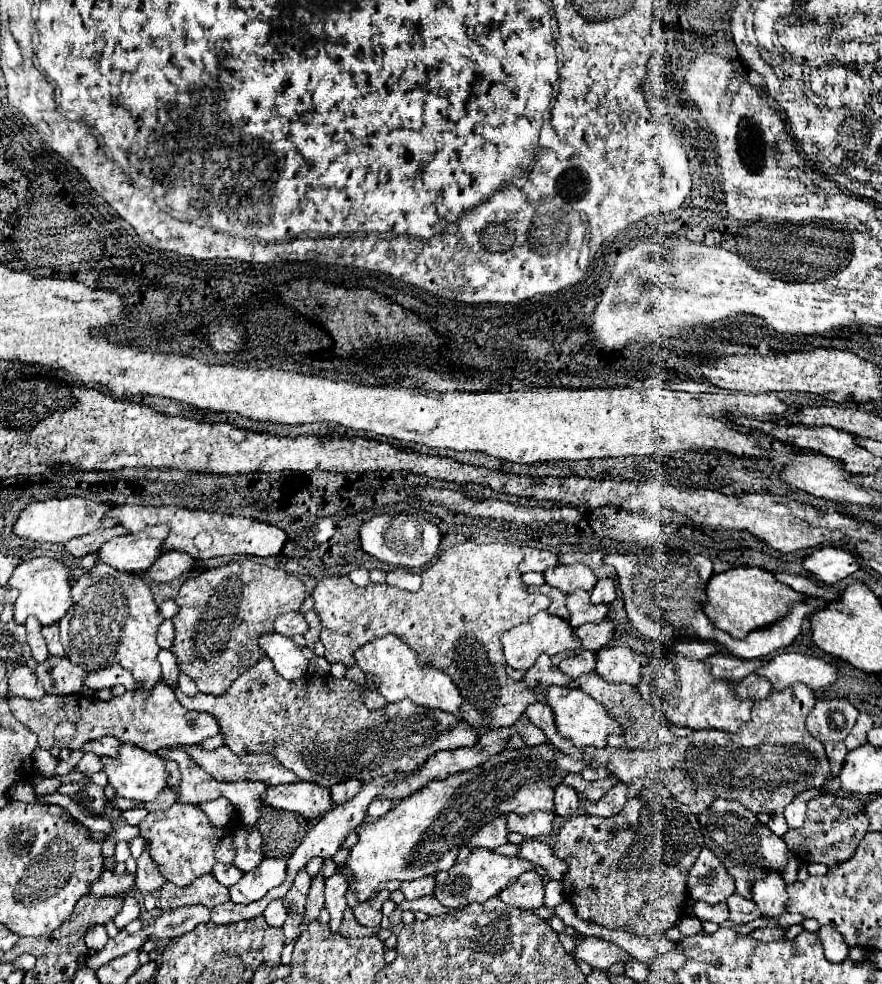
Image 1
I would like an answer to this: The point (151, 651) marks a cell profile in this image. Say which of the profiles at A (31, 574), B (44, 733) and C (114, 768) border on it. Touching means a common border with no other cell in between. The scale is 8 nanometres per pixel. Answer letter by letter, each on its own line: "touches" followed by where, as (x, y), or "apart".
A: touches (71, 604)
B: touches (151, 690)
C: apart

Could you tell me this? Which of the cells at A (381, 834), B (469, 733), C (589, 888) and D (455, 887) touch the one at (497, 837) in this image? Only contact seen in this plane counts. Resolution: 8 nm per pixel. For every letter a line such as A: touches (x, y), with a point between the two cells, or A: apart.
A: touches (483, 826)
B: apart
C: apart
D: touches (483, 847)

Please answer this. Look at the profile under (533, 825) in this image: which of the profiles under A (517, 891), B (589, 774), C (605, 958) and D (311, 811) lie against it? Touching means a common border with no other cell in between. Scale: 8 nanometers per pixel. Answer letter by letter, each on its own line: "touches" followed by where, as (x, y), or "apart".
A: apart
B: apart
C: apart
D: apart

